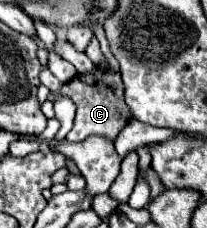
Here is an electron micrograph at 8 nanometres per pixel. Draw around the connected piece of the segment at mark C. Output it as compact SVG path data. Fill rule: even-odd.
M104 61L98 65L98 71L94 75L78 75L72 81L68 81L60 93L72 97L72 101L78 107L76 113L76 127L68 133L68 141L82 141L88 135L106 135L110 139L116 139L120 129L132 119L130 109L124 103L124 87L118 73L112 73L108 63Z

